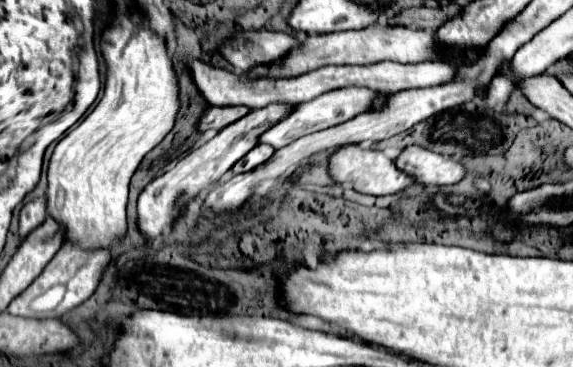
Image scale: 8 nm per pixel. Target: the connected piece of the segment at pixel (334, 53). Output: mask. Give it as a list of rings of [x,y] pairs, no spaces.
[[[379,17],[375,25],[369,25],[359,31],[341,31],[329,35],[315,35],[307,37],[305,51],[301,55],[293,55],[289,59],[289,67],[285,71],[257,71],[257,77],[271,75],[271,77],[297,77],[307,71],[325,65],[365,65],[365,63],[379,63],[379,61],[397,61],[397,63],[419,63],[419,61],[433,61],[433,33],[431,29],[411,29],[403,25],[389,25],[385,17]]]

